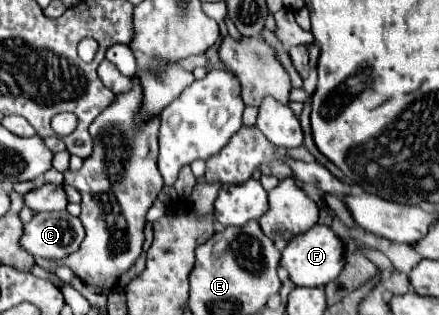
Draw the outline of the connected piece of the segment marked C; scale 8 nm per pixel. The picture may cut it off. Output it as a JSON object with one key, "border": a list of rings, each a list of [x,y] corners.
{"border":[[[67,211],[37,213],[23,225],[19,245],[33,257],[63,259],[79,249],[85,237],[79,217],[71,217]]]}

